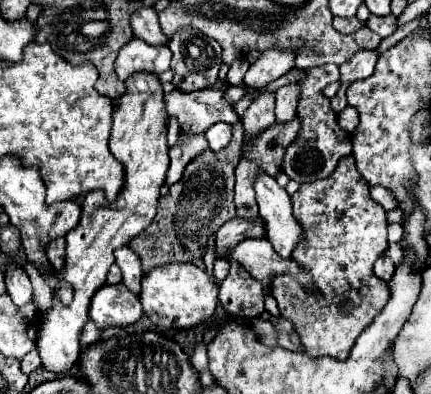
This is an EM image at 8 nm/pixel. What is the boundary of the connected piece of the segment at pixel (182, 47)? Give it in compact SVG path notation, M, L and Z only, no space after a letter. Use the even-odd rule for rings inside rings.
M183 28L183 30L177 30L169 40L169 50L173 52L171 70L175 74L173 78L175 88L183 92L195 92L195 90L209 88L211 84L217 82L217 72L221 66L221 46L213 38L201 34L195 28Z

